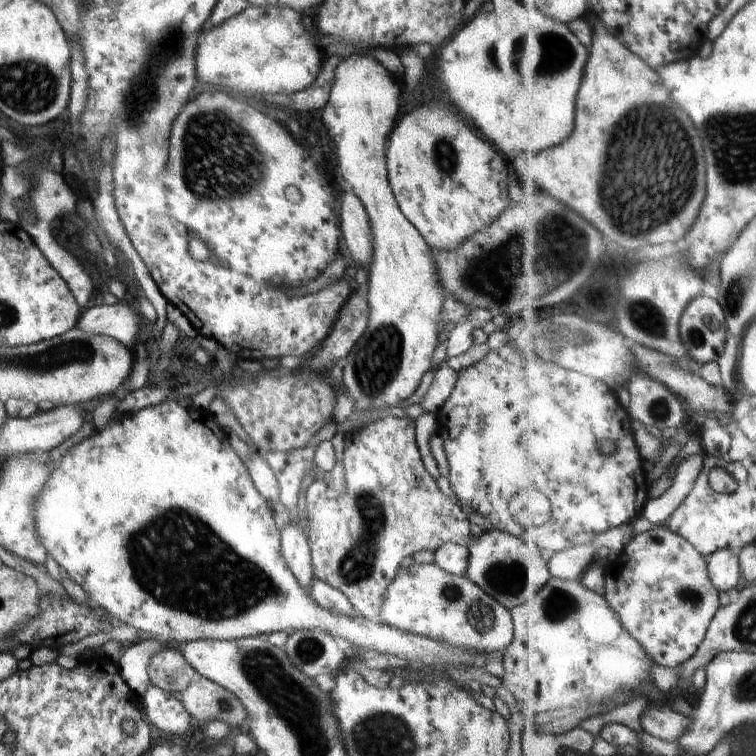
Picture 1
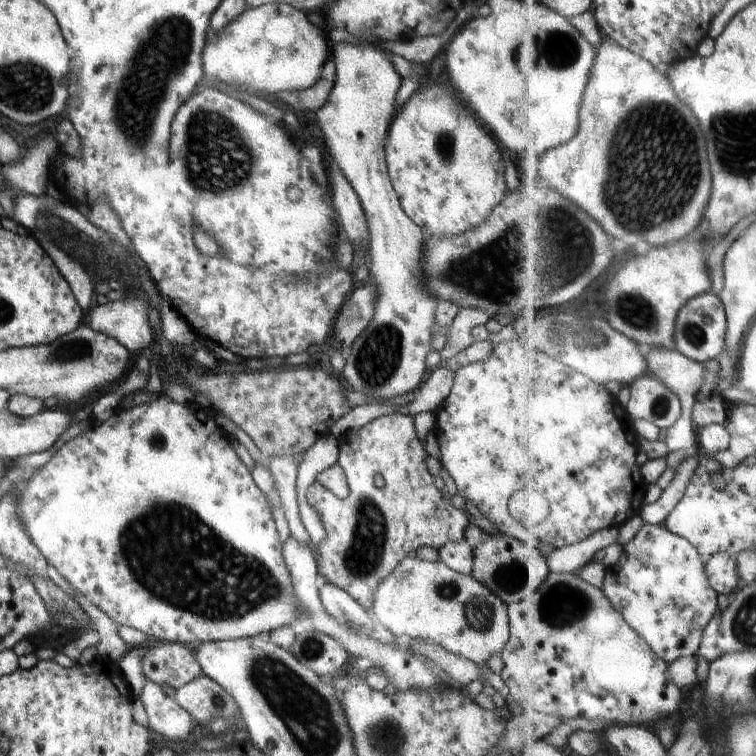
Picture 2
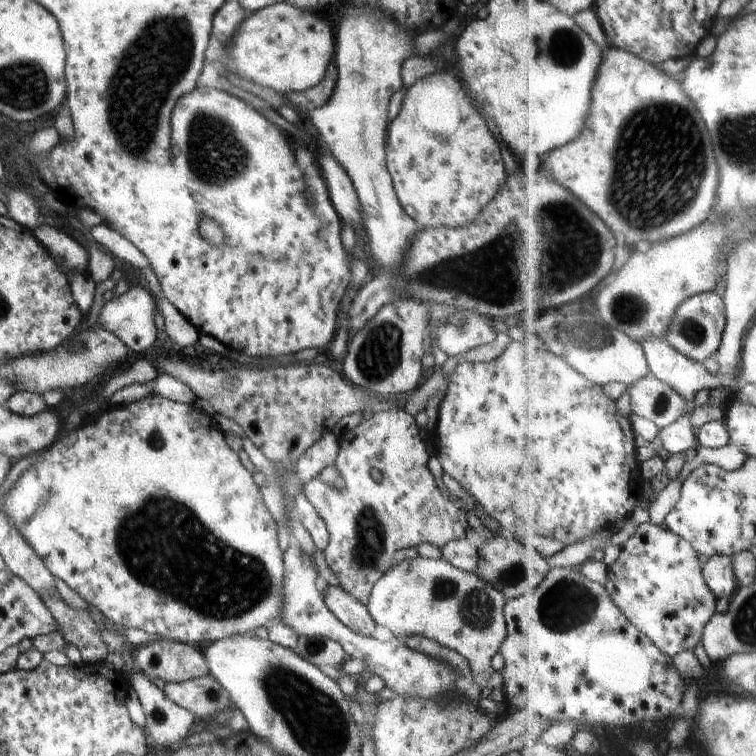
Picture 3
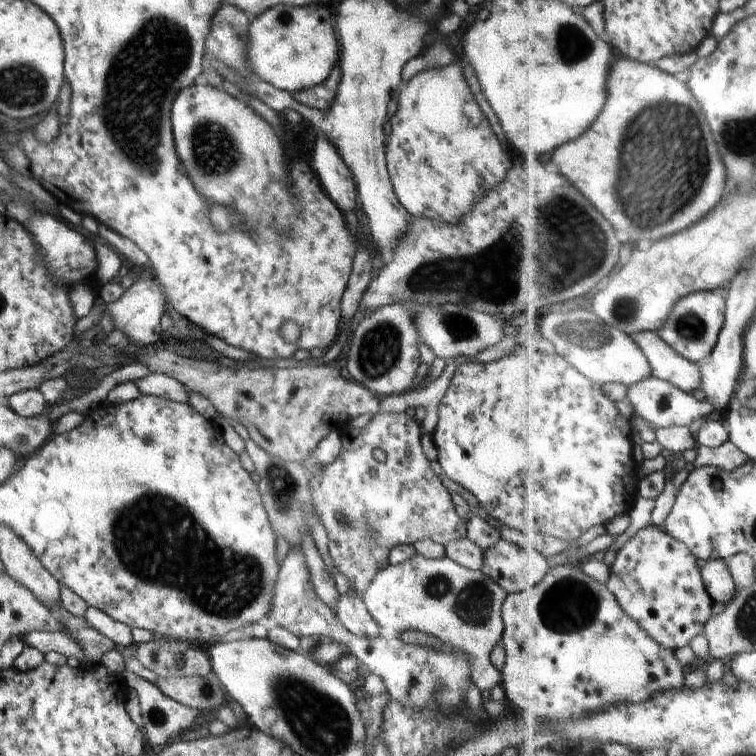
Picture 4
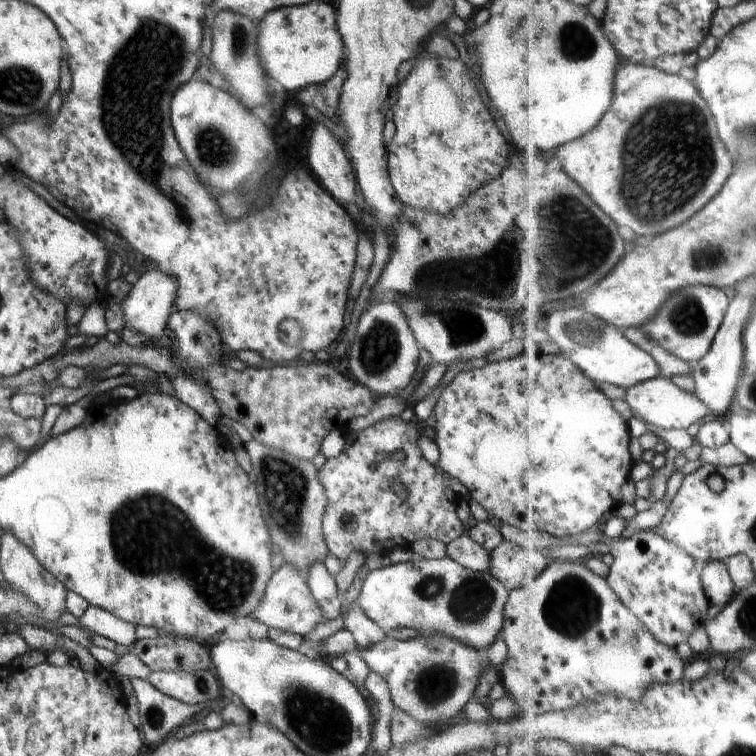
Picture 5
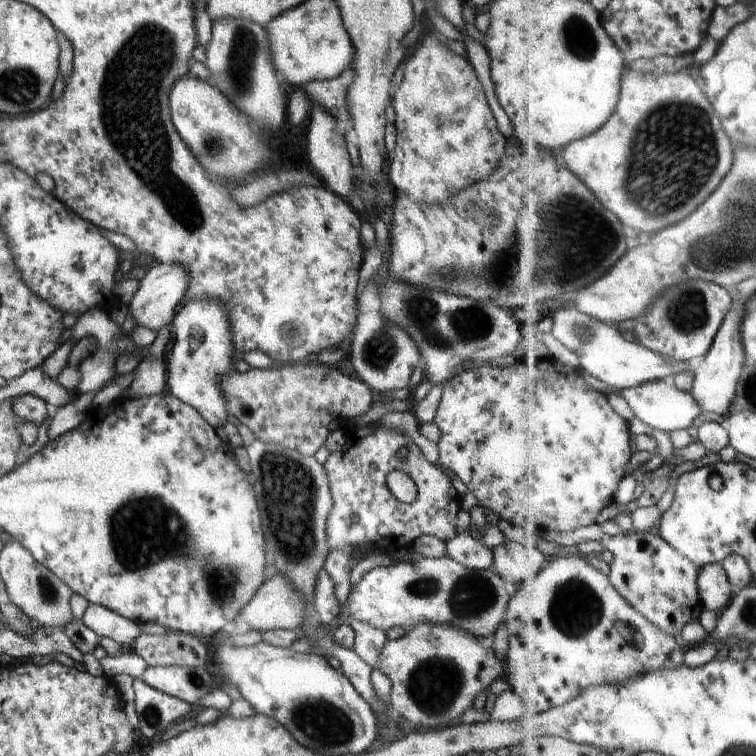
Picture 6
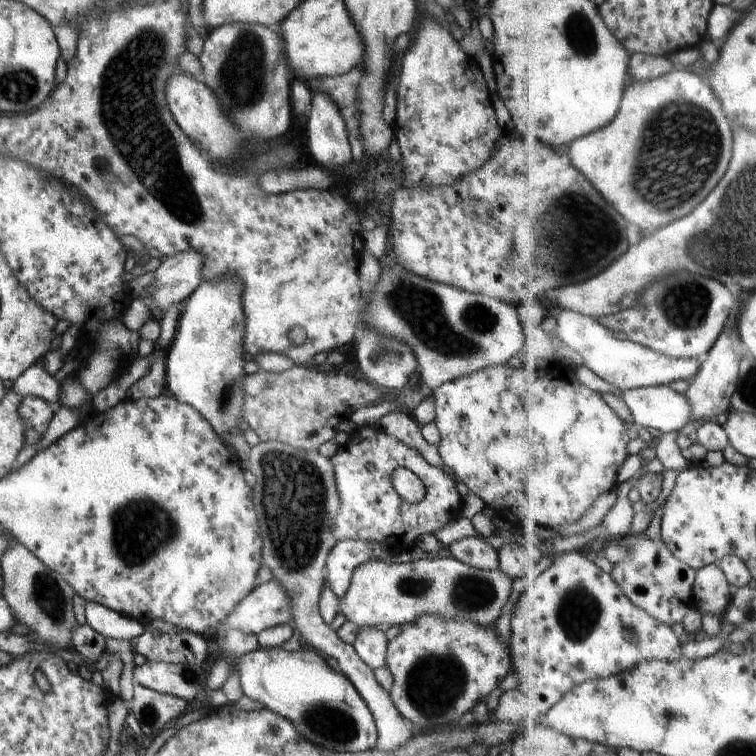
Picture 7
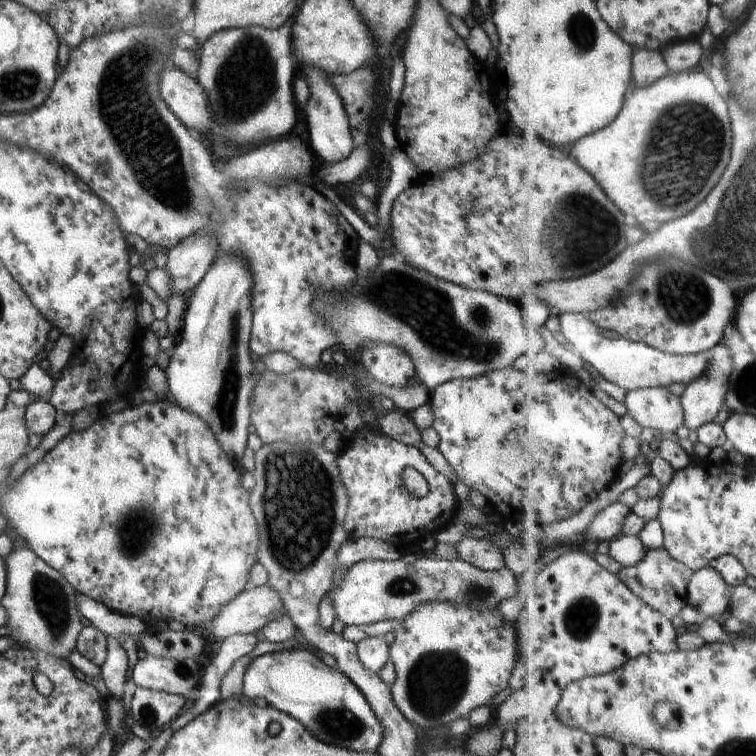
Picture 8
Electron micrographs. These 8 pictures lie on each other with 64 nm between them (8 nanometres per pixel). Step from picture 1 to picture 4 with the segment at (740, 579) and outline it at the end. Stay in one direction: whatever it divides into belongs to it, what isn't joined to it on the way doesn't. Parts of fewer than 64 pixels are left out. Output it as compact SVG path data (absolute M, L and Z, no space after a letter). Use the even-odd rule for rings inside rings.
M714 558L709 560L704 568L706 586L716 602L730 603L737 596L737 579L734 578L730 568L730 562L726 558Z

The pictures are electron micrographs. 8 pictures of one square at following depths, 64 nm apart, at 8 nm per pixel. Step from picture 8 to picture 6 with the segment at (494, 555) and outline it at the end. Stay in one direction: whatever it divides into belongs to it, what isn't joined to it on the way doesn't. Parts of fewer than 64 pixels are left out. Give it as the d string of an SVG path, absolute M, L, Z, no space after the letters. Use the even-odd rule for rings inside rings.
M469 533L456 535L445 542L447 557L473 570L489 570L494 565L492 548L488 548Z

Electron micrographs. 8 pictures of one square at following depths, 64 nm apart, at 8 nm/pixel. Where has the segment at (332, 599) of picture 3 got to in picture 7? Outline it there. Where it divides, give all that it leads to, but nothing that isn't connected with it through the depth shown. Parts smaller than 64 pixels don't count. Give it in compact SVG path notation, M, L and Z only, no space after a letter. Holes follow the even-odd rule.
M376 627L359 628L356 641L351 645L356 655L370 669L380 669L385 666L389 641L384 632Z

